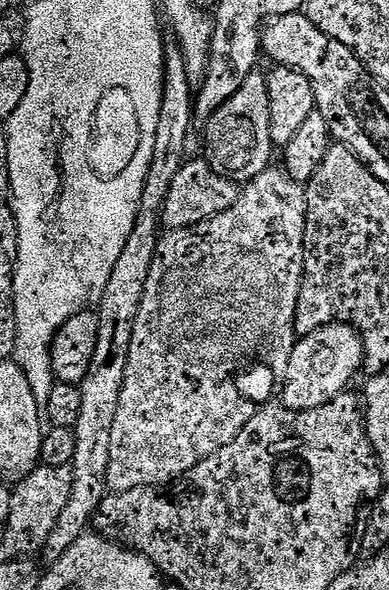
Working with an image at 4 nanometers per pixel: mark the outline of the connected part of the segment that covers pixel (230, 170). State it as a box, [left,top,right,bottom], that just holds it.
[204,69,273,185]

